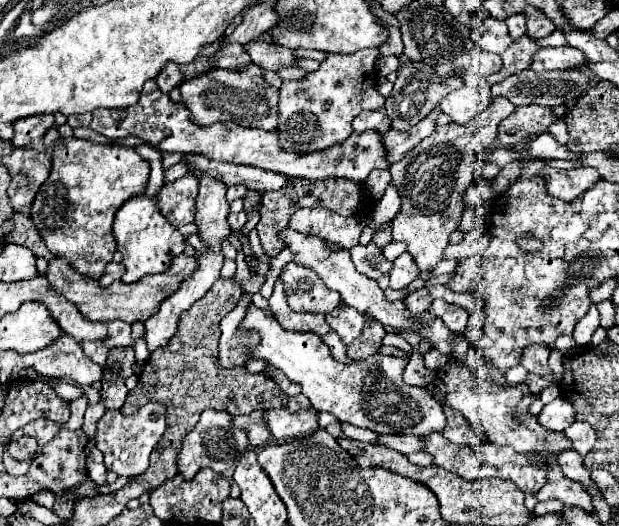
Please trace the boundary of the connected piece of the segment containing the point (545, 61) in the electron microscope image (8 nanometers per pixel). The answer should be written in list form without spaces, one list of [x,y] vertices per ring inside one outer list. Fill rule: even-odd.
[[[562,46],[562,48],[540,48],[532,56],[532,70],[544,72],[544,70],[568,70],[568,68],[580,68],[584,66],[584,54],[578,48]]]

